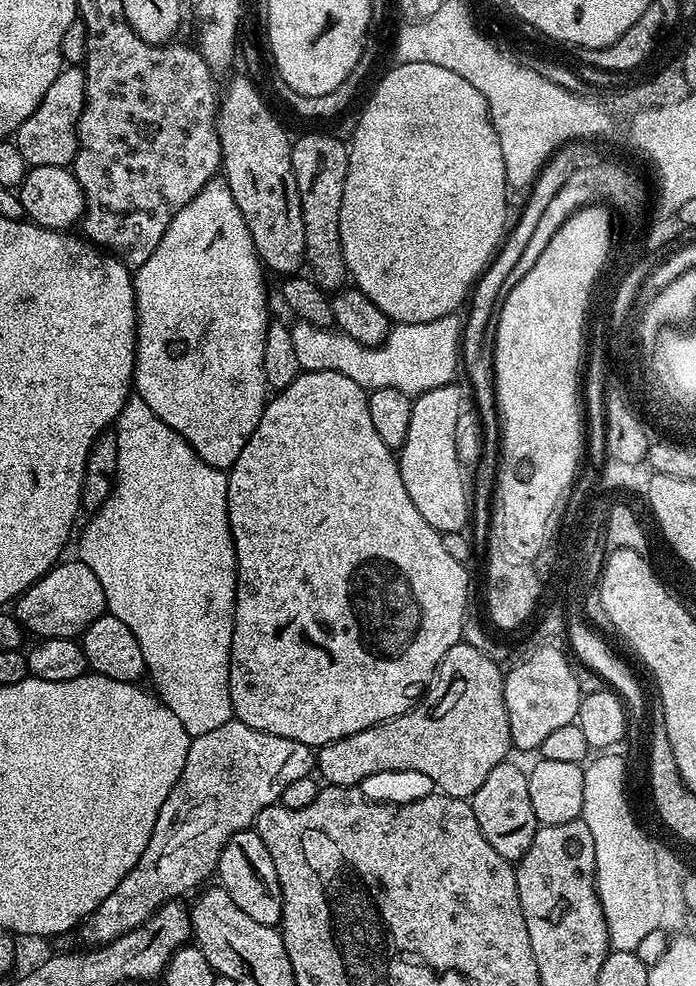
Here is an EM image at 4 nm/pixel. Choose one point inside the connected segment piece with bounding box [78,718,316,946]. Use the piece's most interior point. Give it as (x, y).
(231, 774)

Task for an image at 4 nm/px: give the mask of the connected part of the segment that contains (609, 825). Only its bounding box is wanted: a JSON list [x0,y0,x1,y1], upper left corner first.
[580,754,662,952]

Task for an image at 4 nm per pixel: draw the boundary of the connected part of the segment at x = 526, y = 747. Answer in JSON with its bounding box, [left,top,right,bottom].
[504,646,582,753]

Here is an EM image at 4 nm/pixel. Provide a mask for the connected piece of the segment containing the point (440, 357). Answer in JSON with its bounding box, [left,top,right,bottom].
[376,314,462,397]

